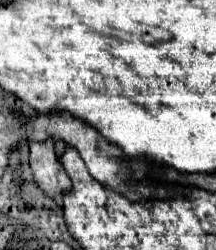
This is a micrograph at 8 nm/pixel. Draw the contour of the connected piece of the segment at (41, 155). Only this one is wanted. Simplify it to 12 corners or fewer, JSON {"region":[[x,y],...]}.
{"region":[[30,140],[30,168],[48,196],[70,188],[54,140]]}

